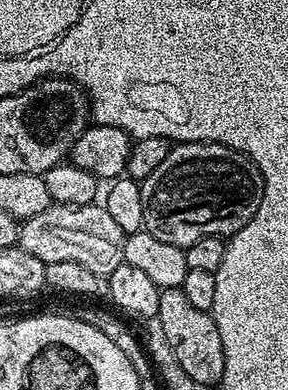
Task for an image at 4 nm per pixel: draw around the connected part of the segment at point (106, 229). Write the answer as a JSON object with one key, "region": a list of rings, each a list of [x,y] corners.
{"region":[[[51,203],[40,215],[32,215],[21,222],[18,231],[18,245],[24,251],[36,255],[36,259],[45,261],[47,265],[52,263],[80,263],[80,267],[88,267],[88,271],[96,271],[96,275],[109,278],[116,267],[124,264],[124,243],[126,234],[120,231],[120,227],[108,215],[105,204],[93,205],[55,205]]]}

